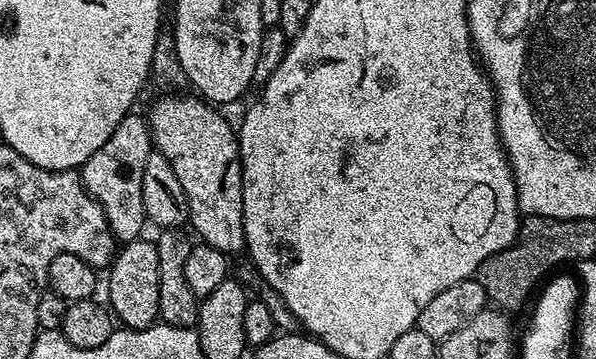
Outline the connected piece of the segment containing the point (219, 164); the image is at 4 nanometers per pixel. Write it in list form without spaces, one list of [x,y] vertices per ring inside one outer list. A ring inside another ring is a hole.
[[[165,94],[162,100],[157,100],[153,104],[153,109],[147,112],[149,121],[149,135],[153,137],[153,146],[156,151],[163,154],[163,158],[167,158],[167,162],[171,162],[171,170],[175,170],[175,178],[179,178],[179,186],[183,186],[183,194],[187,194],[187,206],[189,207],[188,223],[193,224],[193,228],[198,232],[200,243],[210,244],[215,250],[226,254],[232,252],[244,253],[247,248],[245,239],[245,223],[243,222],[243,190],[241,189],[241,146],[239,143],[238,133],[220,116],[218,109],[214,105],[206,102],[200,95],[181,96],[185,94]]]

